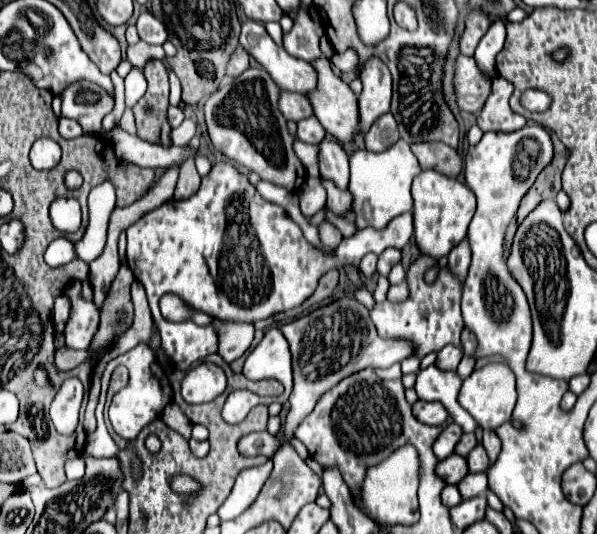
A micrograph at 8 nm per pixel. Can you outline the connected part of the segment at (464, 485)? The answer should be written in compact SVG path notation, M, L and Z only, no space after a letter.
M468 473L458 483L458 489L460 489L460 495L464 499L478 497L478 495L482 495L482 493L488 491L488 477L486 477L486 473Z

